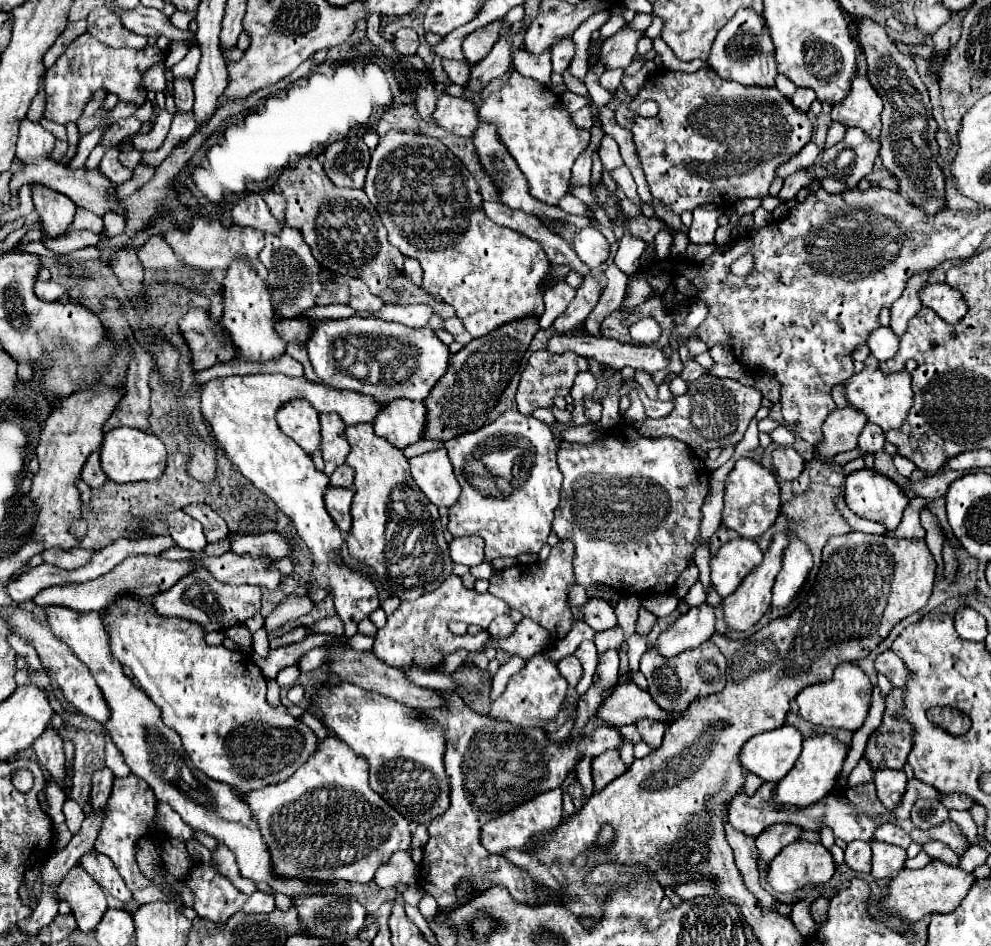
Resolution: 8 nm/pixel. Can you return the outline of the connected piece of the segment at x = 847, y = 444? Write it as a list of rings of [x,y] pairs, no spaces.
[[[851,406],[831,412],[831,416],[827,416],[823,422],[823,436],[819,444],[815,444],[815,458],[819,456],[823,460],[831,460],[841,452],[853,450],[865,422],[867,418],[861,412],[855,412]]]

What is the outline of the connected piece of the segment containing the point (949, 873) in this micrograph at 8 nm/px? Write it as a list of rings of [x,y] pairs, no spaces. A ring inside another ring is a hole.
[[[933,860],[921,870],[903,868],[887,884],[887,896],[883,900],[883,908],[887,914],[899,916],[903,922],[919,922],[927,914],[949,914],[959,906],[963,896],[967,896],[973,882],[975,882],[973,874],[953,868],[941,860]]]

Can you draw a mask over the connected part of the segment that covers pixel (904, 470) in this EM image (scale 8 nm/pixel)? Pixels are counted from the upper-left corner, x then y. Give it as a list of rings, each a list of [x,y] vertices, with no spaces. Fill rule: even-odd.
[[[897,454],[897,456],[895,456],[895,468],[899,470],[899,474],[909,476],[909,474],[915,470],[915,464],[913,464],[909,458],[905,458],[905,456]]]

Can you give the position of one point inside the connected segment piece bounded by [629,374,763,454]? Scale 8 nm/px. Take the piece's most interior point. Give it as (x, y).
(714, 412)

